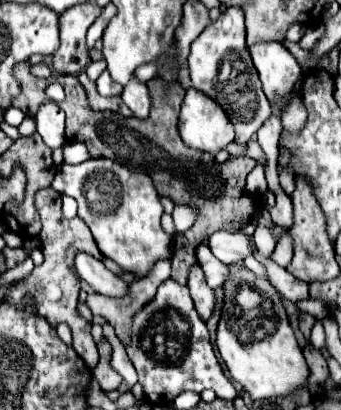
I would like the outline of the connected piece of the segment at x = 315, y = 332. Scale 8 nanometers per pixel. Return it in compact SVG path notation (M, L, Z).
M317 320L311 330L310 342L317 350L322 349L325 345L325 331L321 321Z

